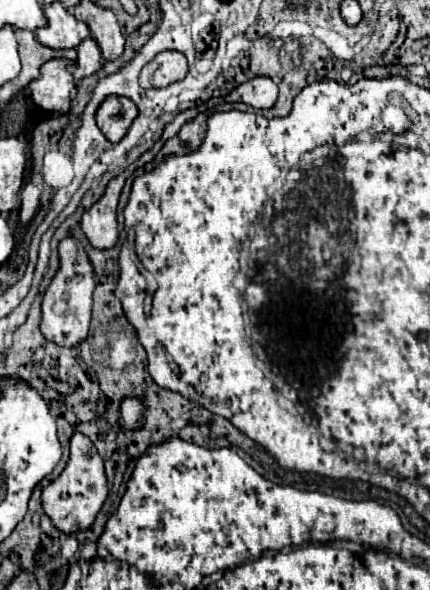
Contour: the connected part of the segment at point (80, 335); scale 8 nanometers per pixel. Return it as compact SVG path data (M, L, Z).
M66 237L58 245L58 253L60 253L60 271L56 273L56 277L52 279L52 283L44 293L40 329L48 341L54 341L56 345L64 345L64 347L76 347L88 337L92 291L94 291L92 265L82 245L74 237Z

